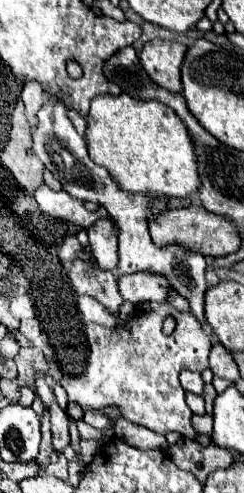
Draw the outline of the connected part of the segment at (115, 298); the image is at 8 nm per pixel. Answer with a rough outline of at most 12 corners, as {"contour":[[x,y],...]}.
{"contour":[[77,258],[69,272],[79,296],[91,296],[111,314],[123,304],[117,278]]}

